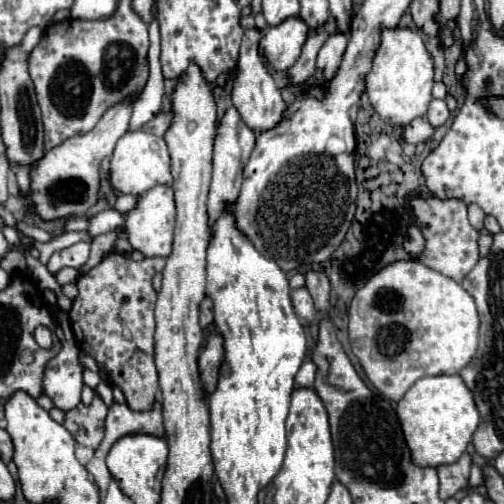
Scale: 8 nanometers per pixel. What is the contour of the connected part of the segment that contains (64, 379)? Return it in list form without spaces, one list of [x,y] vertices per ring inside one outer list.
[[[68,338],[62,352],[48,362],[44,372],[44,394],[54,400],[56,408],[68,412],[80,404],[82,386],[84,378],[78,362],[78,344],[74,338]]]

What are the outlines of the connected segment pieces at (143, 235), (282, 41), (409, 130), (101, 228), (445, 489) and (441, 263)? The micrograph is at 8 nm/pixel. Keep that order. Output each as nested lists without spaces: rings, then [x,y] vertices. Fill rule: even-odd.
[[[156,186],[144,192],[138,206],[130,210],[126,218],[126,230],[132,248],[142,252],[144,256],[164,256],[164,258],[170,256],[174,220],[176,220],[176,206],[174,206],[174,190],[170,186]]]
[[[288,18],[278,26],[266,28],[262,32],[262,40],[260,40],[260,54],[262,54],[264,62],[266,62],[266,66],[272,72],[286,72],[298,60],[302,44],[306,42],[306,38],[308,38],[308,26],[300,18]]]
[[[416,118],[408,126],[404,126],[404,140],[410,144],[426,142],[432,134],[434,134],[434,126],[424,118]]]
[[[110,208],[110,210],[104,210],[104,212],[100,212],[100,214],[96,214],[96,216],[92,218],[88,232],[90,232],[92,236],[100,236],[100,234],[112,232],[112,230],[124,226],[124,216],[126,216],[126,214],[116,212],[116,210],[112,210],[112,208]]]
[[[464,454],[458,462],[454,464],[444,464],[438,466],[438,476],[440,476],[440,498],[448,500],[454,496],[458,490],[468,486],[468,476],[470,476],[470,466],[472,466],[472,456]]]
[[[412,198],[410,206],[416,214],[416,224],[420,226],[426,238],[426,250],[418,262],[442,272],[444,276],[462,282],[462,278],[474,268],[480,260],[478,252],[478,232],[468,222],[468,206],[462,200],[438,200],[438,198]]]

